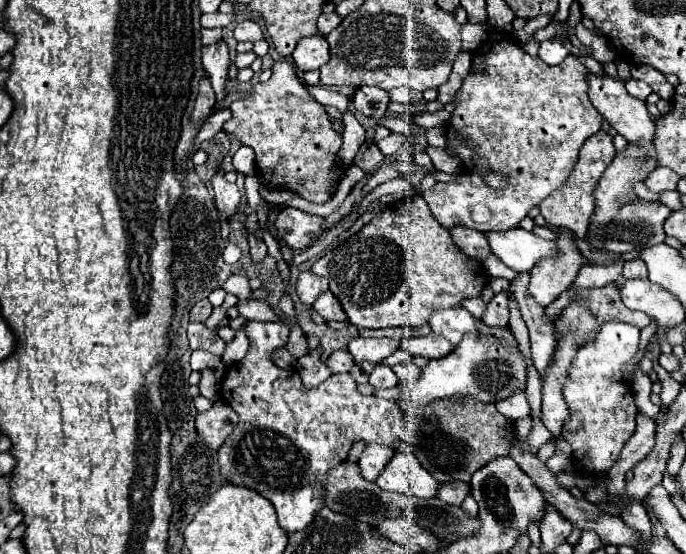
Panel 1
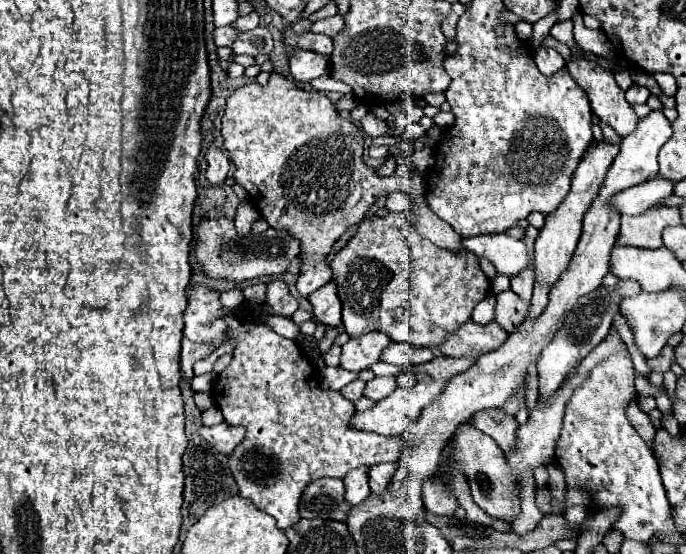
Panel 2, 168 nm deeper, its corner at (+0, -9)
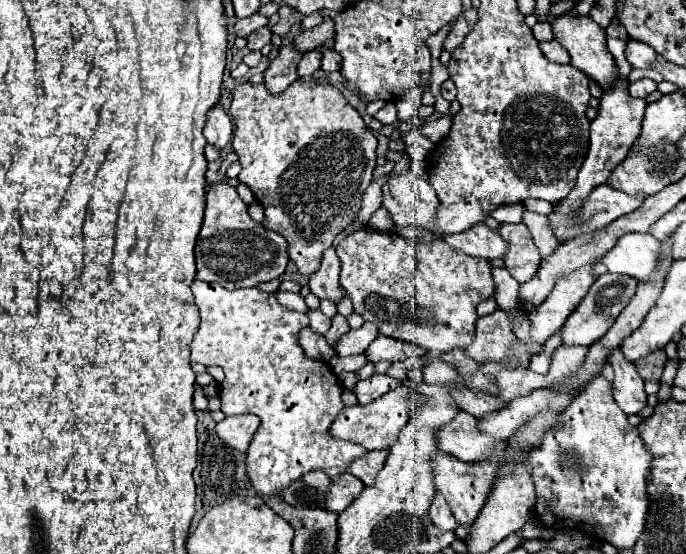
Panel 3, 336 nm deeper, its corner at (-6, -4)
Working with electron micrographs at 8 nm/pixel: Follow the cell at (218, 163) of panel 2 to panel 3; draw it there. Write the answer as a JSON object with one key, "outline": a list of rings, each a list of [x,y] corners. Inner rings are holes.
{"outline":[[[220,103],[208,113],[208,121],[204,125],[204,137],[216,149],[224,149],[232,139],[232,121],[222,111]]]}

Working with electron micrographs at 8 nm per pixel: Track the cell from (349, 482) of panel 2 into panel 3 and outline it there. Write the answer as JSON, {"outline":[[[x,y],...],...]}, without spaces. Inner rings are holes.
{"outline":[[[344,473],[340,477],[332,479],[332,485],[328,489],[328,497],[326,497],[326,509],[330,511],[344,511],[364,489],[362,481],[358,477],[354,477],[352,473]]]}

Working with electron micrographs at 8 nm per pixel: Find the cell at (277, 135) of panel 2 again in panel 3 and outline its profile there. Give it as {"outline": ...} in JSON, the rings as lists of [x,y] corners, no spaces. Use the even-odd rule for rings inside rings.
{"outline":[[[296,79],[278,95],[270,93],[264,83],[238,85],[230,105],[230,117],[234,119],[232,147],[242,165],[238,179],[252,189],[264,207],[264,227],[280,233],[288,241],[290,259],[302,275],[310,277],[320,269],[324,249],[332,247],[334,237],[346,229],[360,211],[362,195],[376,169],[376,137],[340,89],[330,83],[306,83],[302,79]]]}

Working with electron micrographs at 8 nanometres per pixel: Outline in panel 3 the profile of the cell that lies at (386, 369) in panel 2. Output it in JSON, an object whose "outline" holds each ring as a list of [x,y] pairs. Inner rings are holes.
{"outline":[[[334,355],[328,363],[332,365],[334,373],[340,375],[344,371],[358,371],[360,367],[364,367],[368,363],[368,359],[364,355],[360,355],[360,357],[338,357],[338,355]]]}

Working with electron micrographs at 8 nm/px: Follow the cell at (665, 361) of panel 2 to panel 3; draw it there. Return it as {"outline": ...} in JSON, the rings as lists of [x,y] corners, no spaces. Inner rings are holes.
{"outline":[[[658,349],[658,351],[652,351],[644,357],[640,357],[640,361],[636,361],[636,367],[640,369],[642,373],[642,379],[646,381],[660,381],[660,375],[664,371],[664,363],[668,361],[664,349]]]}

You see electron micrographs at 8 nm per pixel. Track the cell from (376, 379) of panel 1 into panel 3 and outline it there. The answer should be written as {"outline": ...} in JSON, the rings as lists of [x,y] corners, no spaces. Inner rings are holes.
{"outline":[[[372,375],[364,381],[358,381],[354,387],[354,393],[358,397],[360,405],[366,405],[378,397],[382,397],[384,393],[400,387],[404,381],[402,379],[394,379],[390,375]]]}

